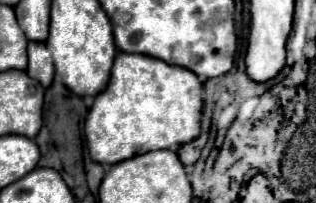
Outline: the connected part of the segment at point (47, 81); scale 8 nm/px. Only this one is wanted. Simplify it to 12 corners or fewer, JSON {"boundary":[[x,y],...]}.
{"boundary":[[29,42],[27,74],[45,88],[55,68],[43,42]]}

